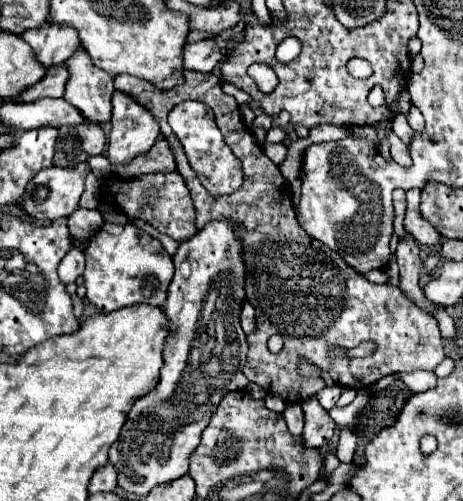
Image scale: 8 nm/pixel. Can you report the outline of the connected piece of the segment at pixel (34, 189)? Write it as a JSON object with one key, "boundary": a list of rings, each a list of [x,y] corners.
{"boundary":[[[77,163],[73,167],[57,167],[51,165],[43,171],[39,171],[39,175],[35,175],[35,179],[31,179],[31,183],[27,185],[25,191],[25,207],[27,213],[35,219],[59,219],[59,217],[69,217],[77,205],[79,205],[79,197],[83,193],[85,187],[85,179],[91,173],[89,163]]]}

